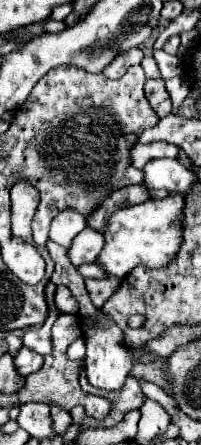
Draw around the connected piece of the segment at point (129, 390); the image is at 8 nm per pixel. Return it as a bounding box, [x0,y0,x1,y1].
[80,371,146,427]

